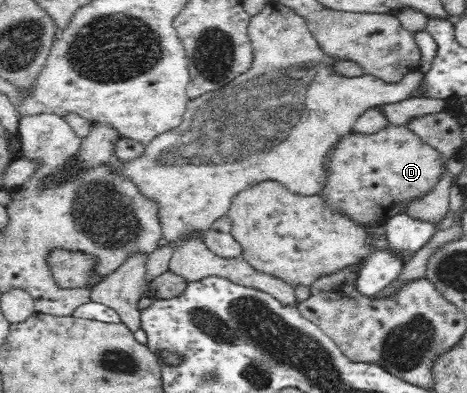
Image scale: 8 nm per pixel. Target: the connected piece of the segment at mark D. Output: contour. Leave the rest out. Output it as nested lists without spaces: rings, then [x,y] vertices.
[[[387,124],[381,131],[377,131],[372,134],[363,134],[361,132],[349,132],[344,135],[328,152],[326,155],[326,160],[324,161],[324,167],[328,169],[326,173],[326,182],[324,186],[320,189],[318,195],[320,195],[326,204],[333,210],[339,211],[340,213],[346,213],[350,215],[348,218],[356,221],[359,225],[367,225],[367,223],[373,223],[373,221],[383,221],[386,223],[387,219],[395,217],[395,215],[401,215],[401,213],[408,213],[409,203],[413,203],[413,199],[421,199],[425,197],[431,189],[435,189],[435,185],[439,183],[441,175],[445,173],[445,166],[443,166],[443,161],[446,162],[447,157],[445,157],[441,152],[437,151],[434,147],[431,147],[428,143],[425,143],[411,128],[407,126],[398,126],[393,124]]]

